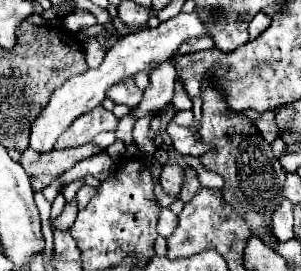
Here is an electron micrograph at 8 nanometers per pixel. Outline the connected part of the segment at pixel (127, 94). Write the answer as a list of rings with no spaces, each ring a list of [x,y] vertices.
[[[128,77],[124,81],[120,81],[118,85],[112,85],[110,87],[110,93],[108,93],[108,99],[112,99],[116,105],[128,105],[130,109],[138,107],[138,103],[142,101],[142,91],[134,85],[134,81]]]

